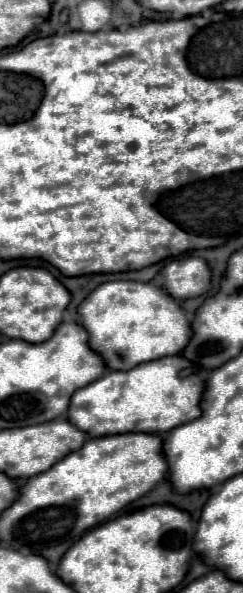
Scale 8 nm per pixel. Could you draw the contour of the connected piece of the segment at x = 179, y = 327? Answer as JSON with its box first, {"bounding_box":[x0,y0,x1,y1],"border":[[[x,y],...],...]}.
{"bounding_box":[77,280,191,372],"border":[[[129,280],[103,282],[93,292],[89,292],[89,296],[79,304],[77,312],[81,316],[81,326],[89,334],[91,350],[95,350],[103,358],[109,370],[125,372],[143,362],[159,360],[163,356],[175,356],[187,346],[187,340],[191,338],[191,326],[183,308],[171,296],[167,296],[163,288],[159,288],[153,282],[129,282]]]}

